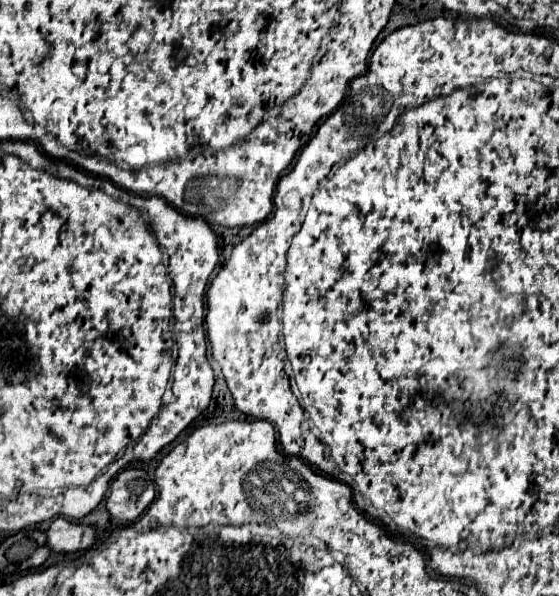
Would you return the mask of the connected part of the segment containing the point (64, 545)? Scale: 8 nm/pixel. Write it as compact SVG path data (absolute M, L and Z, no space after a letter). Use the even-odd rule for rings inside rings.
M57 517L47 529L47 545L55 553L89 549L95 543L95 539L97 539L97 531L93 525L69 521L65 517Z

